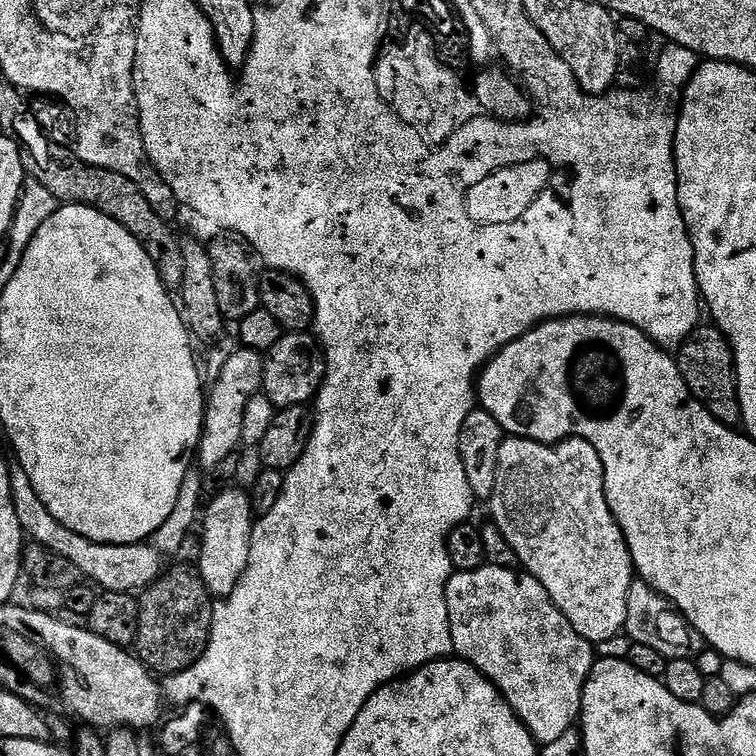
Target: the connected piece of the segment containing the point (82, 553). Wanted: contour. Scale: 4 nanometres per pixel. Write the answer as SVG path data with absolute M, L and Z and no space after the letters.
M11 463L9 468L14 510L17 511L18 522L22 526L25 537L35 544L46 546L52 553L69 559L74 566L78 566L80 574L93 585L103 591L130 594L148 587L163 573L163 557L150 544L96 543L66 529L66 526L58 522L43 505L20 464Z

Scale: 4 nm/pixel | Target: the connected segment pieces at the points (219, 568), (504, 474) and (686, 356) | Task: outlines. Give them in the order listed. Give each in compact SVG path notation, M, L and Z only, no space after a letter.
M229 486L222 492L217 492L202 512L204 533L200 536L200 564L198 571L213 597L223 598L230 595L234 586L242 578L246 566L250 562L250 542L252 541L252 526L254 509L247 491L239 492L235 486Z
M505 439L498 450L498 474L490 501L491 523L506 534L514 546L519 567L529 572L550 594L554 606L594 646L621 635L626 622L626 598L634 579L632 555L622 530L606 502L602 458L585 440L561 440L558 444L539 444L533 440Z
M708 324L696 328L680 345L676 361L687 388L710 410L712 417L728 427L737 427L741 423L741 406L736 398L735 360L720 330Z

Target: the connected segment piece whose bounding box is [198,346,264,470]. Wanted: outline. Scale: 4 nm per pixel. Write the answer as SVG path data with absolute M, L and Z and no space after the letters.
M243 346L237 349L237 352L232 352L225 358L224 365L212 384L212 392L210 388L206 396L204 430L200 433L198 449L198 464L201 464L199 467L208 468L204 470L215 470L237 451L236 447L241 447L242 420L246 418L248 403L261 391L264 356Z

